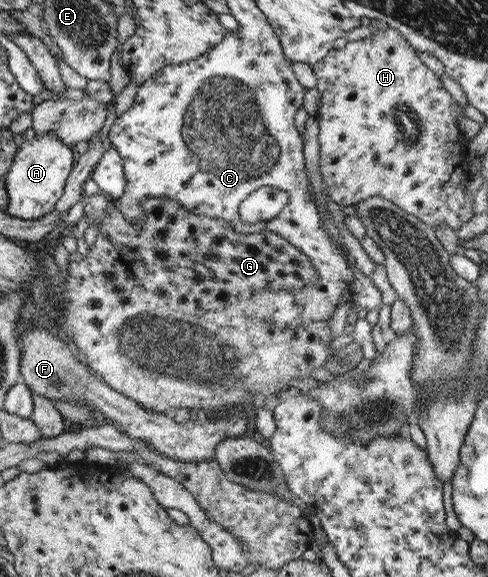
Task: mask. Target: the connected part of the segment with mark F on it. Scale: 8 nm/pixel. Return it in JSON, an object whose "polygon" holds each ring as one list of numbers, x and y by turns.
{"polygon":[[17,324,18,344,20,345,19,372,20,381,32,392,48,399,61,400,75,404,93,406,104,418,115,425,125,436,139,438,155,453,179,463,191,463,195,460,213,459,215,445,222,440,243,436,247,427,245,414,238,413,220,420,206,420,200,416,197,422,175,423,172,415,151,412,141,408,130,398,109,388,89,368,83,366,67,348,65,342,49,333,40,324]]}

